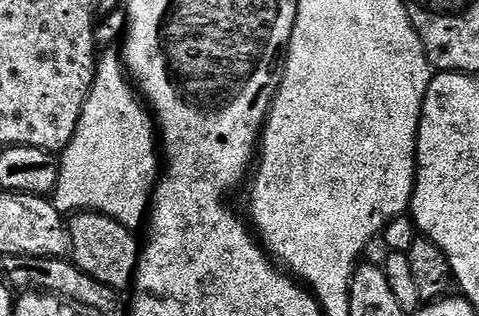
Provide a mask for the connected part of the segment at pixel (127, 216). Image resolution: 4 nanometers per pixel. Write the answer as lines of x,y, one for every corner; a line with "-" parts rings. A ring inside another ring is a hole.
103,55
98,61
98,72
94,75
94,85
88,102
84,104
76,134
60,153
58,186
52,193
54,205
63,214
96,212
115,219
131,230
141,229
147,223
154,189
160,179
158,156
160,136
153,115
136,91
123,61
118,56

